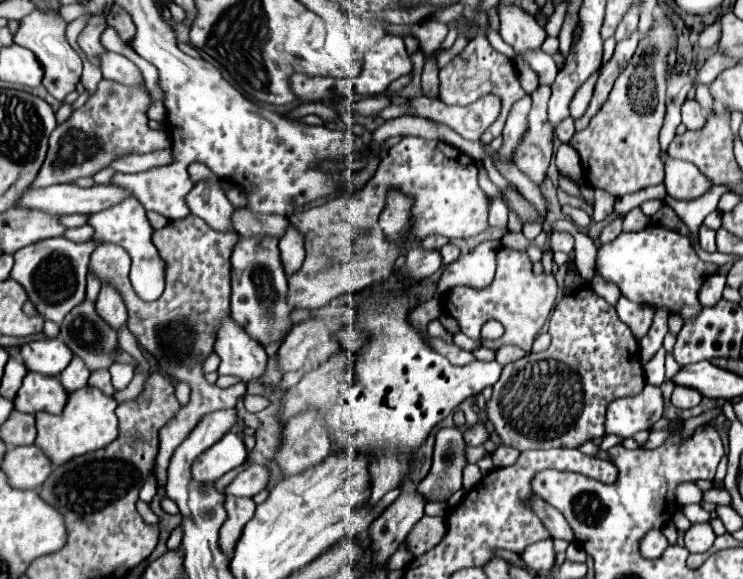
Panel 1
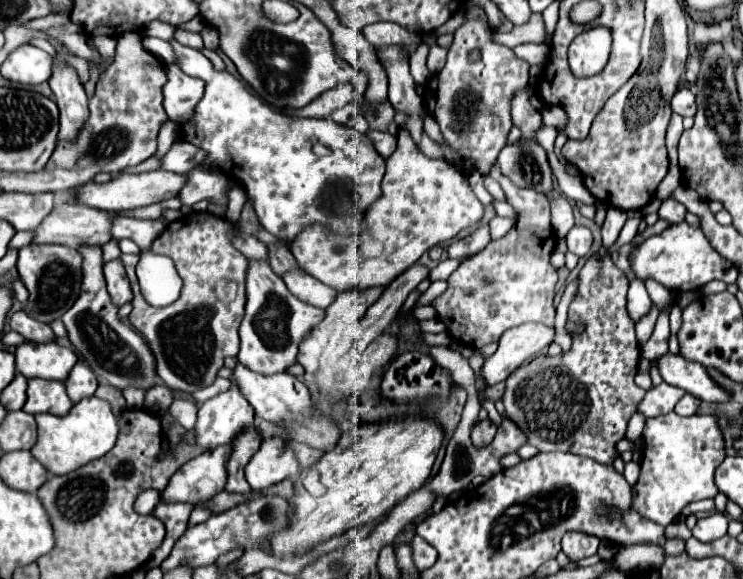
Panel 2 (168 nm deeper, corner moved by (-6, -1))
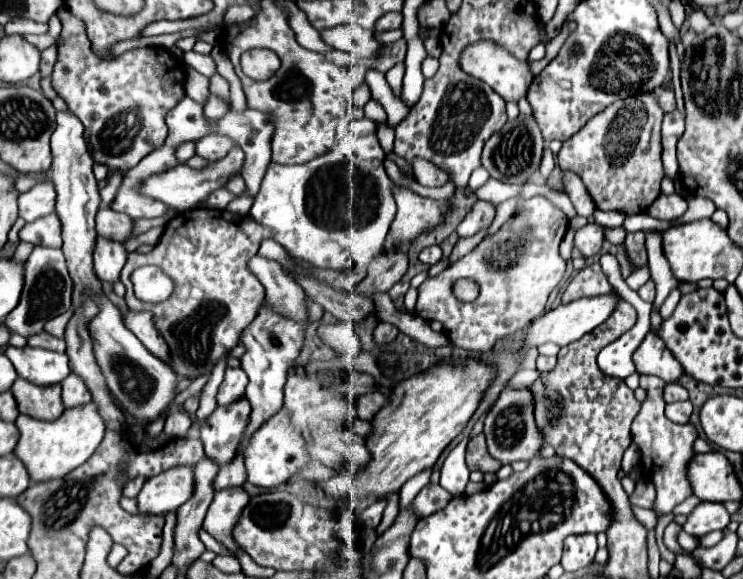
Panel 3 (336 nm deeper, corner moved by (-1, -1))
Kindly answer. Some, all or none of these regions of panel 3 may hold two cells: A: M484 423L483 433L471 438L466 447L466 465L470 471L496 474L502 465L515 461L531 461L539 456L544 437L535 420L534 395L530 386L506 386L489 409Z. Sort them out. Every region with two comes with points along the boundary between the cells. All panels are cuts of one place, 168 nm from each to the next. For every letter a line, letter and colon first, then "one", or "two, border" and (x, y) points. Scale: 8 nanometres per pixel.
A: two, border (483, 433), (488, 452), (502, 464)

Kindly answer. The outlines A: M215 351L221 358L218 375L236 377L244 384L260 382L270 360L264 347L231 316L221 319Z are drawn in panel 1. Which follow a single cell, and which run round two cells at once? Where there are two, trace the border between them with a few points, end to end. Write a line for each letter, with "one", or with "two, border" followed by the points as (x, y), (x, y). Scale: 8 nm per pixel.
A: one

